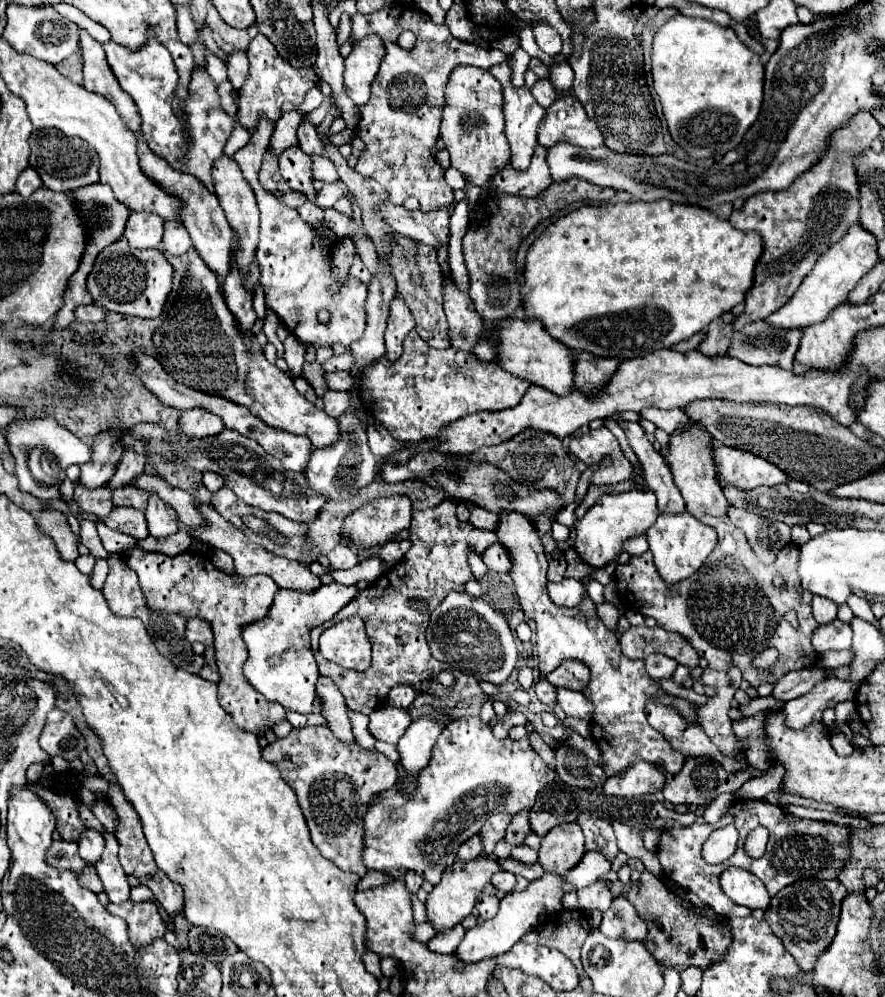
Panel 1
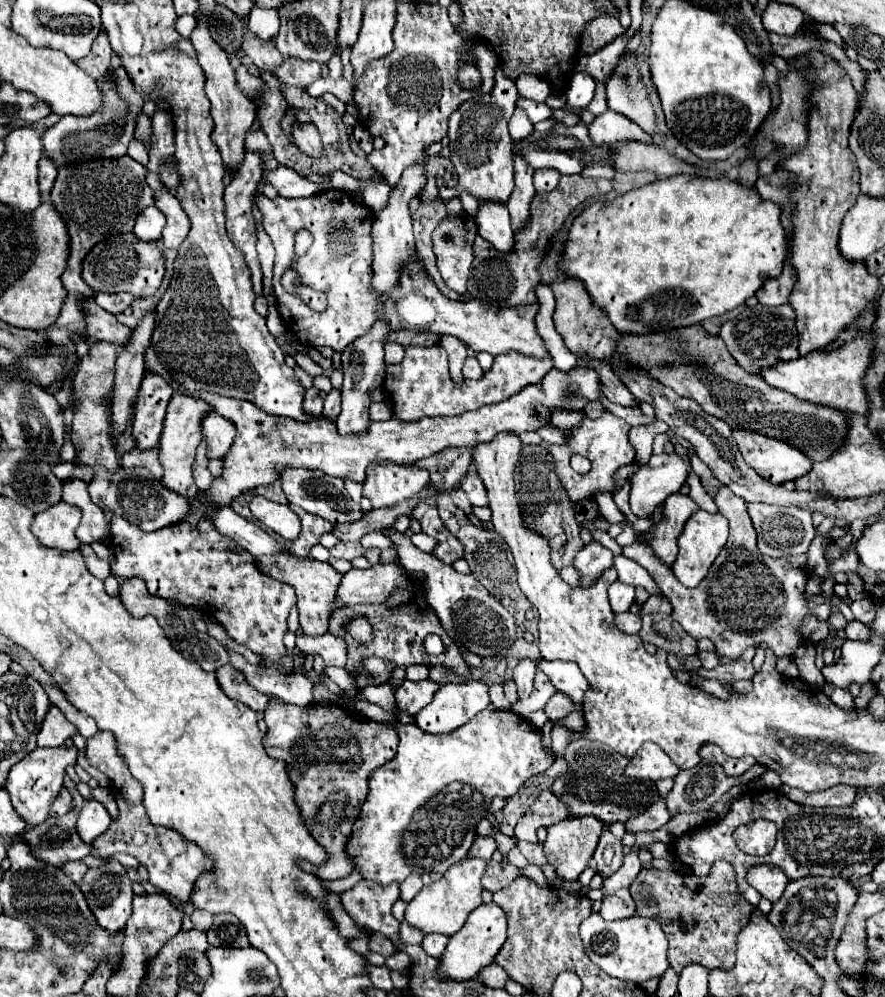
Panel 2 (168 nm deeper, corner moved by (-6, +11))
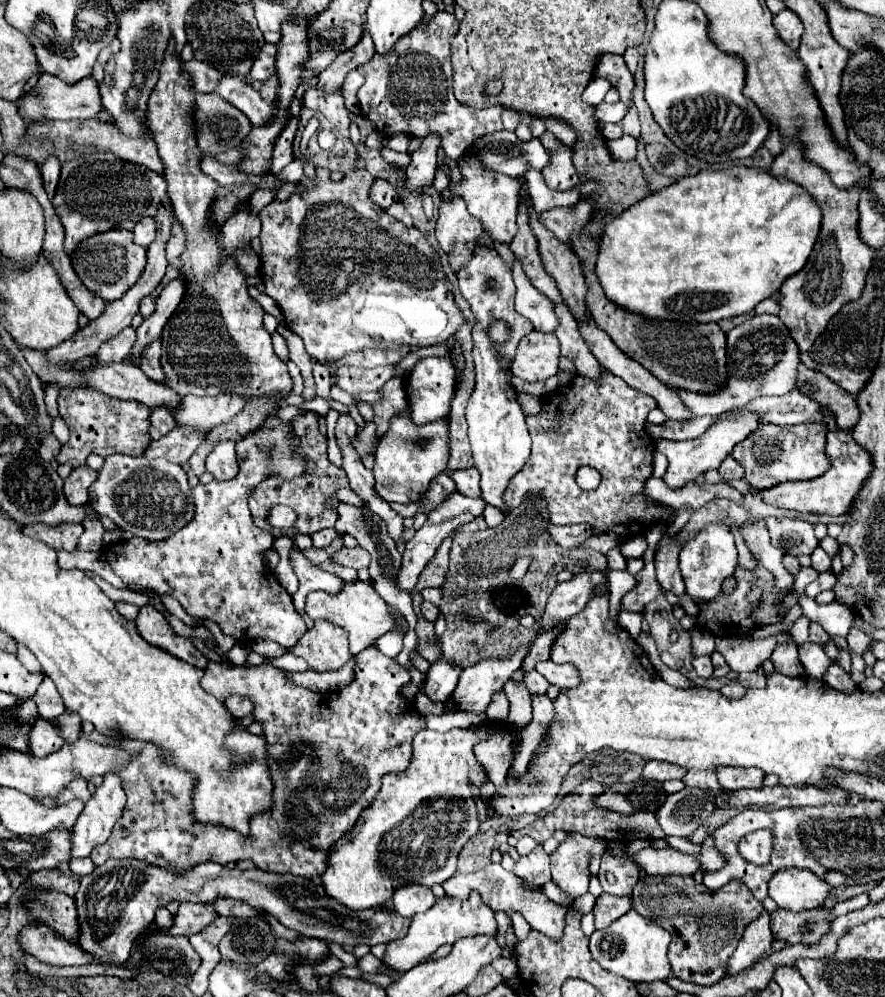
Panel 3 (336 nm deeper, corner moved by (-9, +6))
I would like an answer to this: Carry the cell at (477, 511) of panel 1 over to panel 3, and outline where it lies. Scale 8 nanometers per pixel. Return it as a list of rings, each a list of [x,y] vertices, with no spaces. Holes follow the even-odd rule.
[[[474,466],[466,468],[466,470],[454,470],[454,472],[450,472],[450,478],[456,482],[458,492],[462,492],[464,496],[472,496],[472,498],[480,496],[480,486],[478,486],[480,474]]]

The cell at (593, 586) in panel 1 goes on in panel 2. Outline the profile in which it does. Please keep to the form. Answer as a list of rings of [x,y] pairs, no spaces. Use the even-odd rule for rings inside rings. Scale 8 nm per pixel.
[[[613,581],[609,585],[609,601],[611,601],[611,607],[613,607],[615,613],[629,611],[629,607],[633,603],[633,597],[635,597],[635,587],[633,585],[625,585],[621,581]]]

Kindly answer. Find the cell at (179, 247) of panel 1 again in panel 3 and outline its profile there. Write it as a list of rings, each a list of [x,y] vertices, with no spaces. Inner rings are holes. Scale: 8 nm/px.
[[[174,222],[172,224],[172,234],[170,234],[168,242],[166,242],[166,258],[168,260],[178,258],[182,254],[182,250],[184,250],[184,242],[186,242],[184,230],[182,230],[182,226],[178,222]]]

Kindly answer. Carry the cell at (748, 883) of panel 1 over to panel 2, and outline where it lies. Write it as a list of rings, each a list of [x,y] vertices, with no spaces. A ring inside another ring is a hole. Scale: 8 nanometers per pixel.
[[[755,865],[755,867],[751,867],[747,871],[745,879],[747,879],[747,883],[751,887],[755,887],[771,903],[779,901],[779,897],[785,891],[785,885],[789,881],[781,869],[771,867],[771,865]]]

